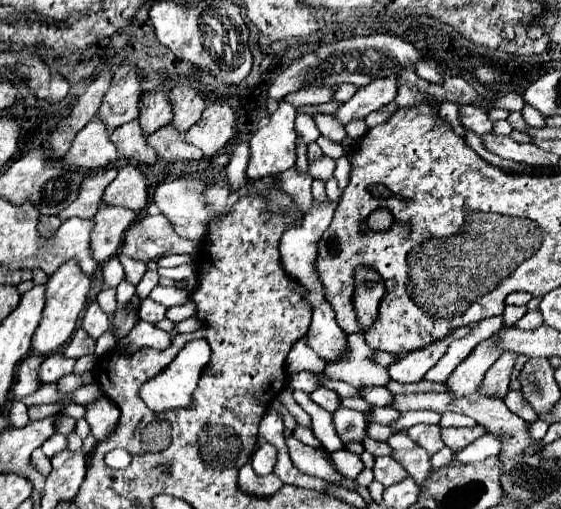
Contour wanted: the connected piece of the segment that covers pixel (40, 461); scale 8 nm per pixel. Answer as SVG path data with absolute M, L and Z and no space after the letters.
M37 447L37 449L33 451L31 461L33 461L33 465L35 465L35 467L45 475L45 477L49 475L49 471L51 471L51 461L49 461L49 457L45 457L45 455L43 455L41 447Z

